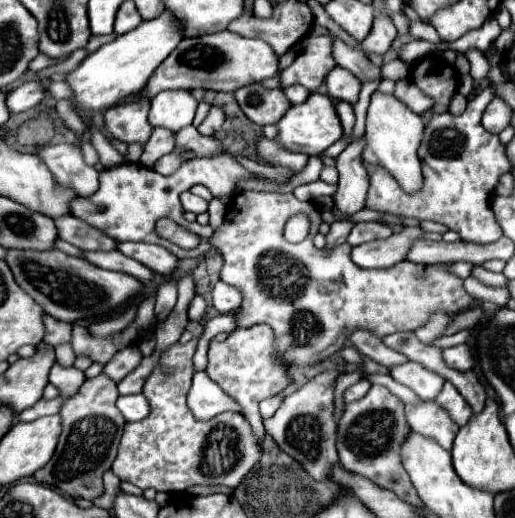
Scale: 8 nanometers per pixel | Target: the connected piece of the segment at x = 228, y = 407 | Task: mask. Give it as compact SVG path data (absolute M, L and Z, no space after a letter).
M203 371L193 375L187 405L199 419L211 419L223 411L239 411L239 405L235 405L235 401L231 401L231 397L227 397Z

